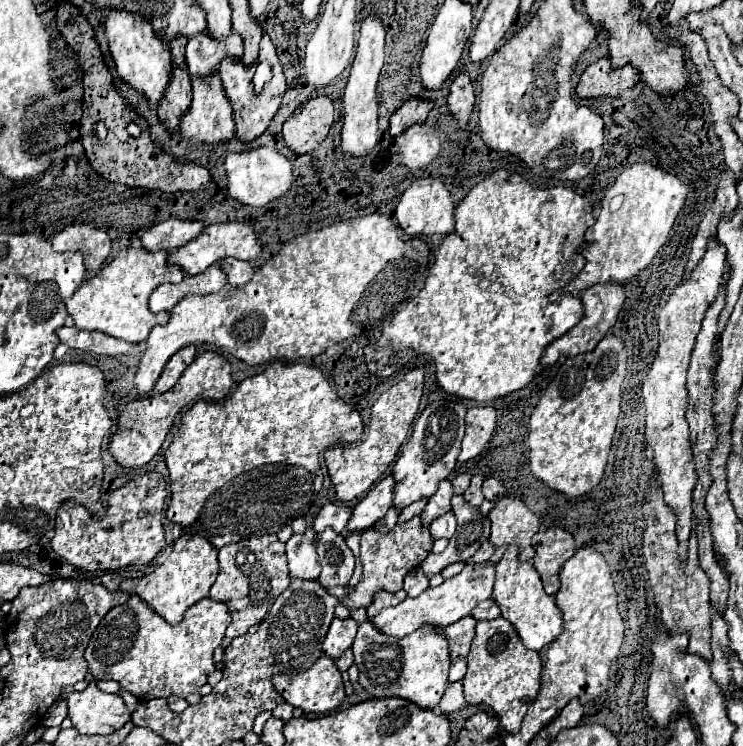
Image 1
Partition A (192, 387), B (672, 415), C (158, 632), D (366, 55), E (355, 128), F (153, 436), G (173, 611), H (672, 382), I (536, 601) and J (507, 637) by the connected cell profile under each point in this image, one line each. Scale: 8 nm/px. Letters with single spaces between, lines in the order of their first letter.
A F
B H
C
D E
G
I
J

